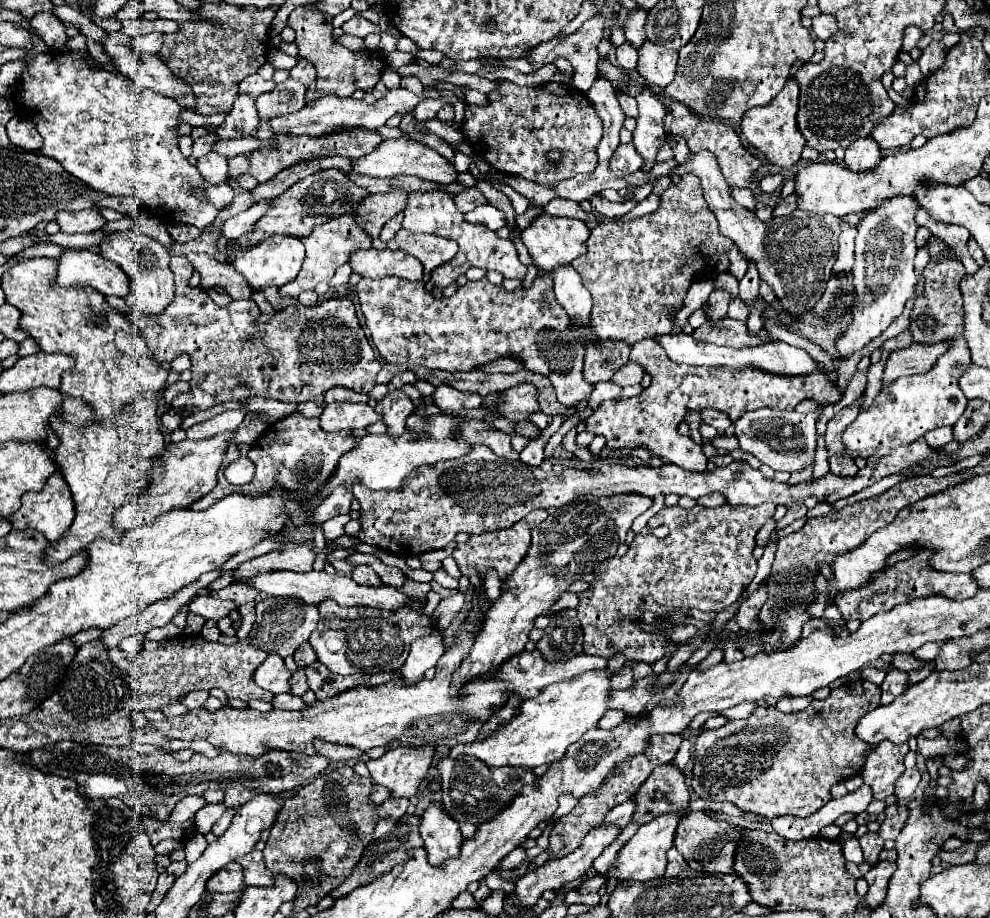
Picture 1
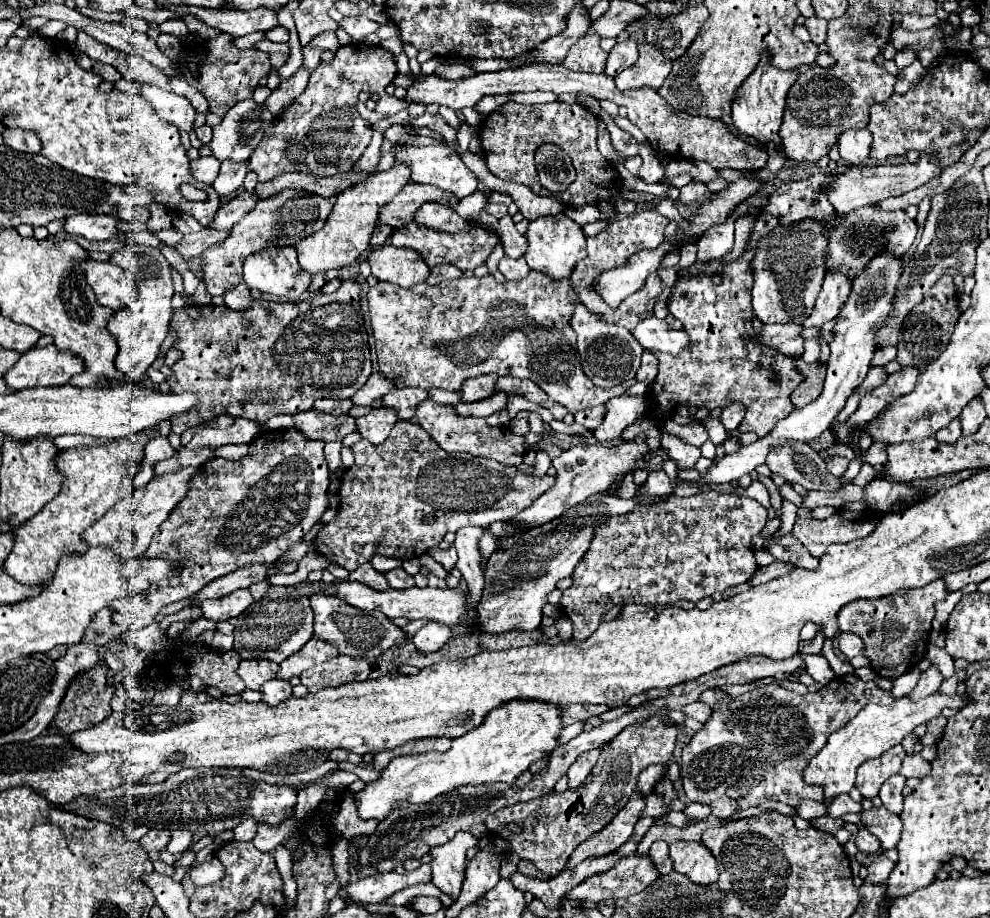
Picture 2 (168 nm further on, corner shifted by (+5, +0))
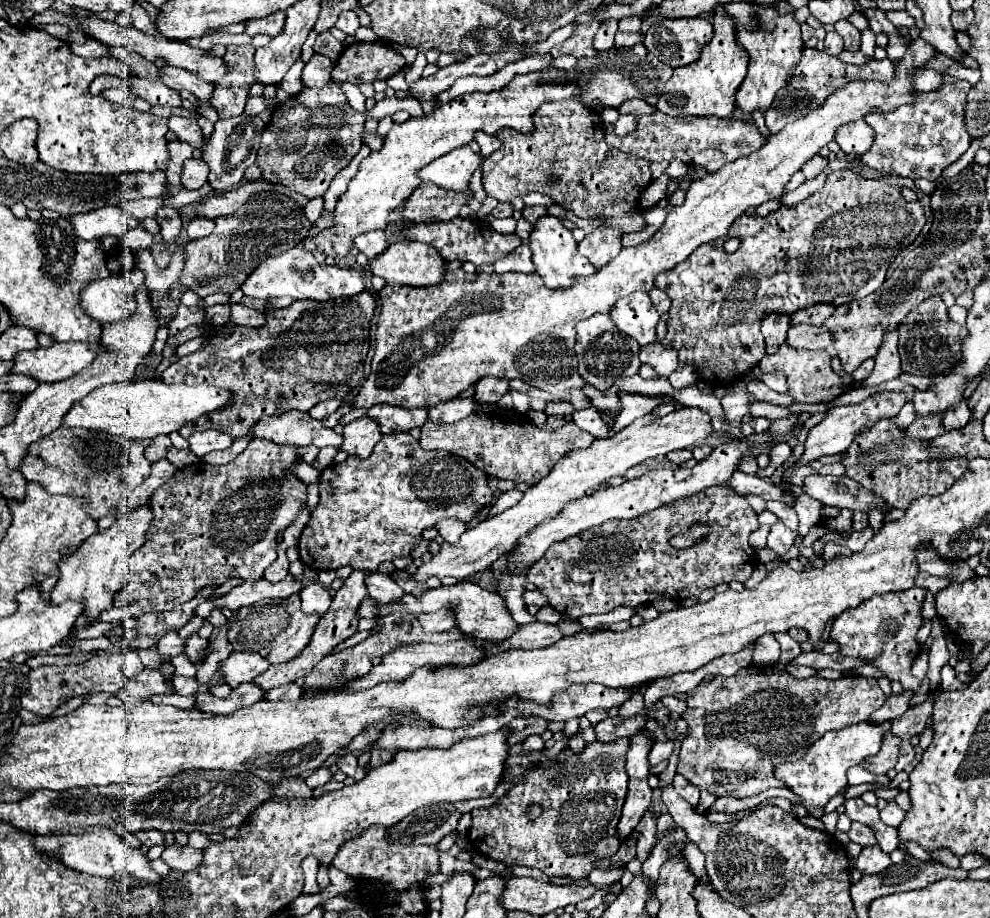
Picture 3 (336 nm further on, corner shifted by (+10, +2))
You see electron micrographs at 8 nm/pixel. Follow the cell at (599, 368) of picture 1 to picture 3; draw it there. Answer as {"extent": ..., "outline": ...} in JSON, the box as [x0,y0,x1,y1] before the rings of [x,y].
{"extent":[575,314,639,390],"outline":[[[593,314],[591,318],[583,320],[577,324],[577,344],[575,344],[575,354],[579,362],[579,374],[581,378],[595,386],[597,390],[607,390],[611,388],[617,380],[635,376],[639,372],[639,348],[637,342],[631,338],[625,338],[617,326],[613,326],[613,320],[609,314]]]}

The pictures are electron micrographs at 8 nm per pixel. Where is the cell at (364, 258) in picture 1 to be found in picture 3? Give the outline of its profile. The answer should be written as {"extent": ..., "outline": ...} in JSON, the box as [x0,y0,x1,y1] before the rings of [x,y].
{"extent":[369,242,443,286],"outline":[[[393,242],[379,258],[369,260],[369,268],[375,276],[381,276],[387,284],[405,284],[405,286],[429,286],[443,280],[443,258],[437,250],[423,242]]]}

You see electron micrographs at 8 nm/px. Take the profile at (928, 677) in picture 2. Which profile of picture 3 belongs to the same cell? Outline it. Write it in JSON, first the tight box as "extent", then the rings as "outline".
{"extent":[869,690,915,722],"outline":[[[903,690],[901,694],[891,694],[891,696],[885,700],[885,704],[869,716],[869,720],[873,720],[873,722],[883,722],[883,720],[899,718],[899,716],[911,706],[913,694],[915,694],[915,692],[909,692],[909,690]]]}

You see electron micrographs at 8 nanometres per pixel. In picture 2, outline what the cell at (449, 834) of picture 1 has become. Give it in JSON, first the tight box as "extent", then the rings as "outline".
{"extent":[432,832,478,900],"outline":[[[458,832],[454,840],[450,840],[444,846],[432,848],[432,882],[452,900],[460,896],[462,882],[466,878],[466,850],[476,848],[478,840],[472,836],[472,832]]]}

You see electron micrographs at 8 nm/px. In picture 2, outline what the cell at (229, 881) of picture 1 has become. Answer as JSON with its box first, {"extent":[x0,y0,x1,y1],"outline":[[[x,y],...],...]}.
{"extent":[188,858,224,886],"outline":[[[212,858],[208,862],[196,862],[194,860],[188,876],[192,878],[192,882],[196,886],[208,886],[208,884],[218,882],[222,878],[222,872],[224,872],[224,868],[222,868],[222,862],[218,858]]]}

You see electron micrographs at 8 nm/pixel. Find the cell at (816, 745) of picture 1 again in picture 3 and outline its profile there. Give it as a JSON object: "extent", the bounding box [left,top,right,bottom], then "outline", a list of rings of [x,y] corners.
{"extent":[677,666,887,798],"outline":[[[767,666],[757,668],[753,674],[741,670],[737,676],[731,678],[717,676],[711,682],[701,682],[695,690],[689,692],[687,710],[683,714],[689,724],[689,736],[683,740],[677,772],[699,790],[707,790],[717,798],[753,798],[773,786],[785,788],[781,786],[781,782],[777,782],[777,778],[773,778],[773,766],[777,766],[777,762],[793,762],[801,758],[805,750],[809,750],[809,746],[813,746],[817,738],[823,738],[827,730],[867,720],[873,710],[881,708],[885,698],[887,696],[883,694],[875,678],[853,674],[845,674],[839,680],[825,680],[817,676],[795,680],[791,674],[773,672]]]}

